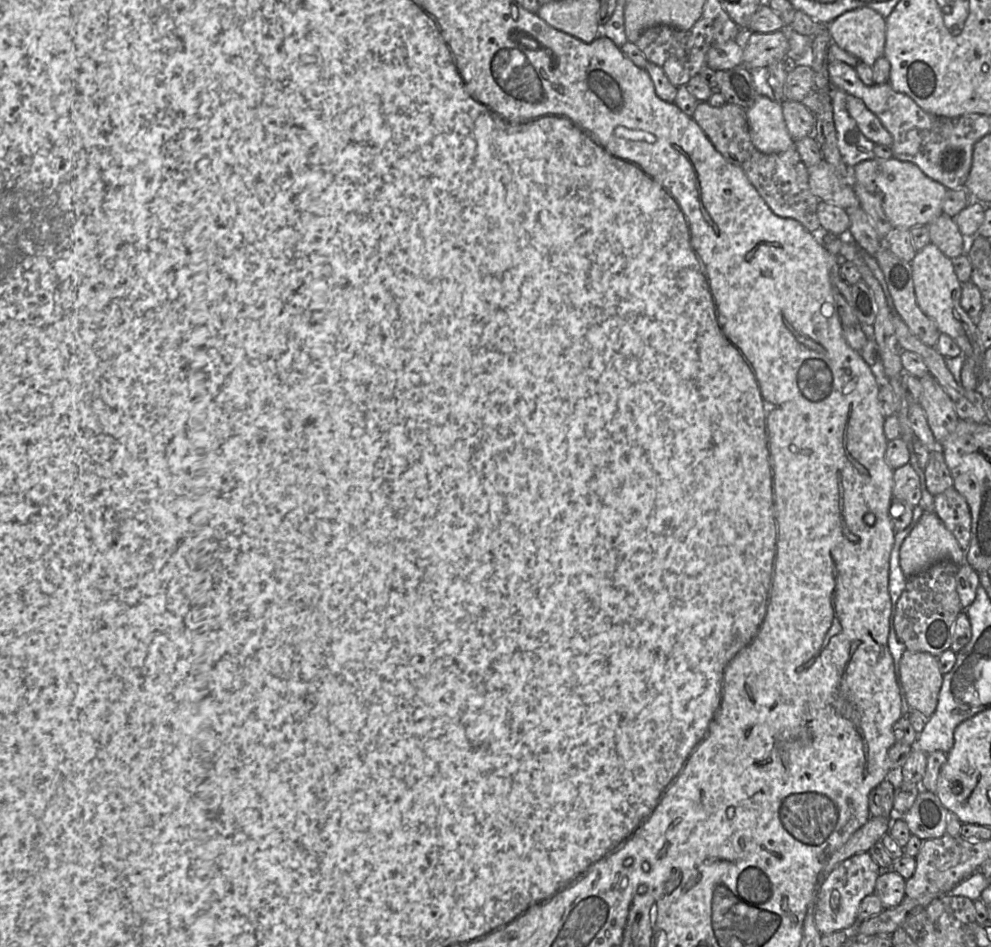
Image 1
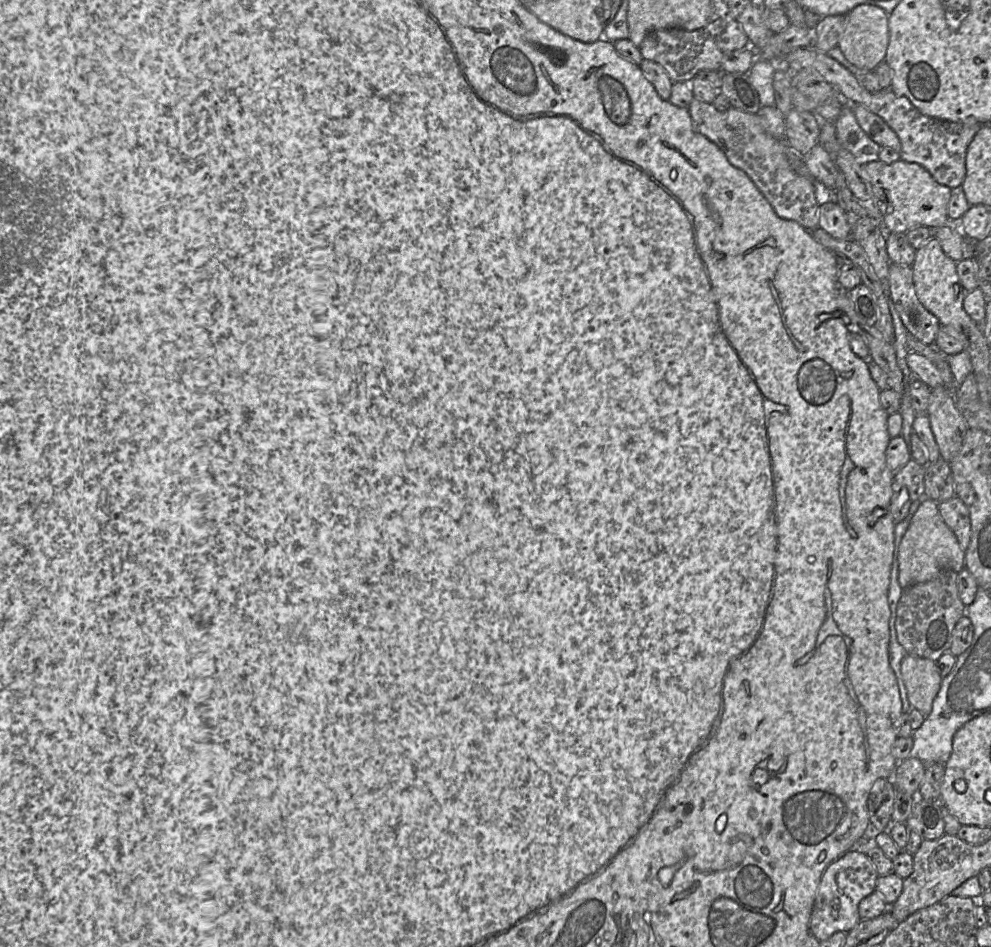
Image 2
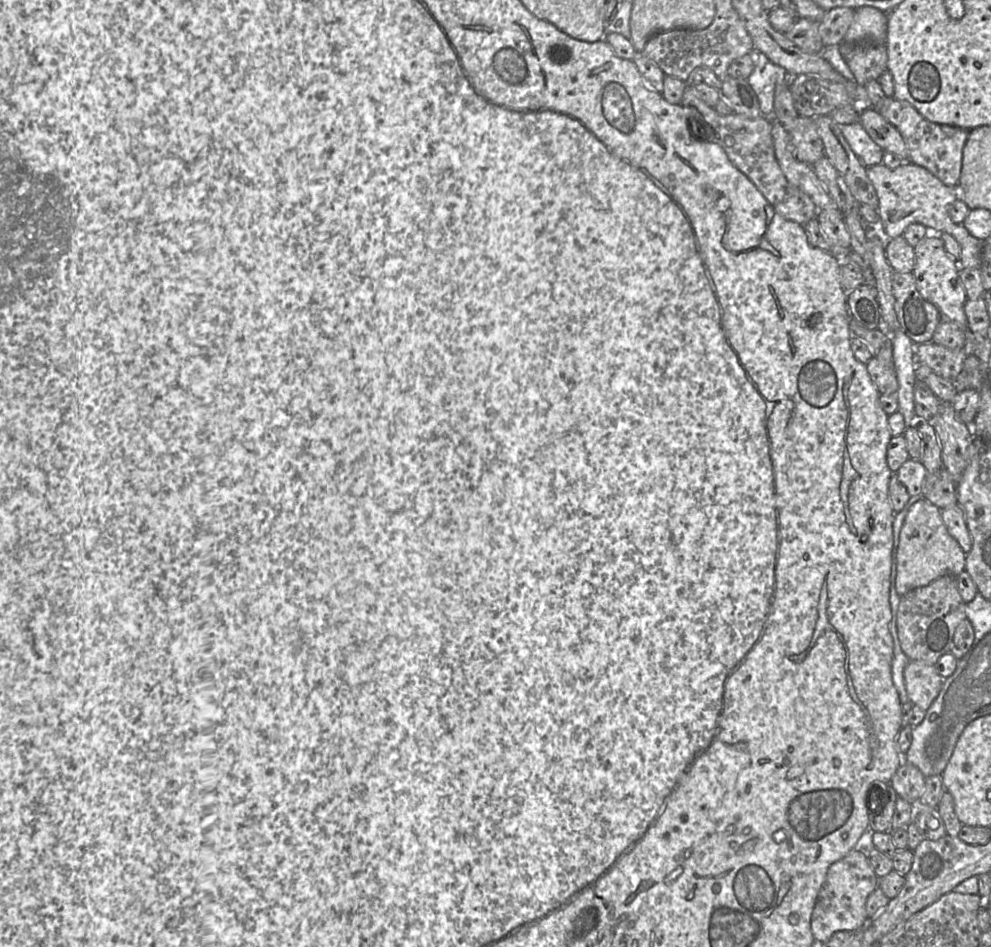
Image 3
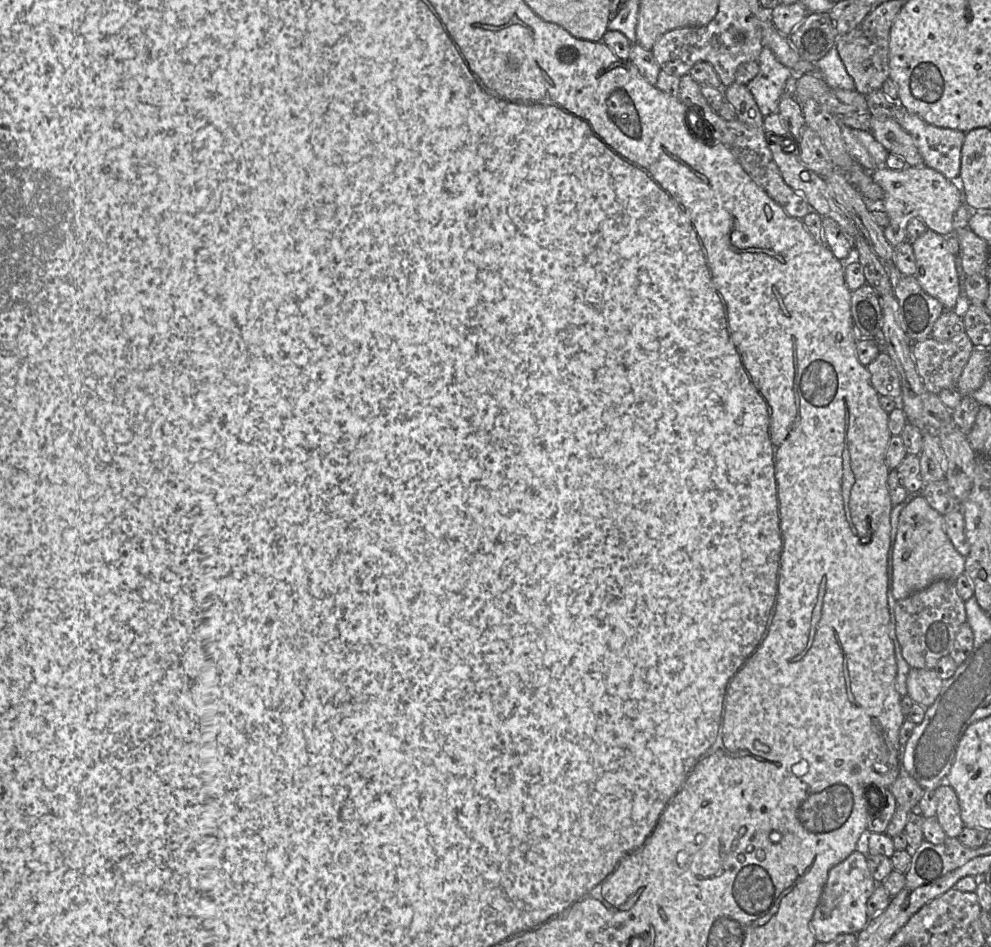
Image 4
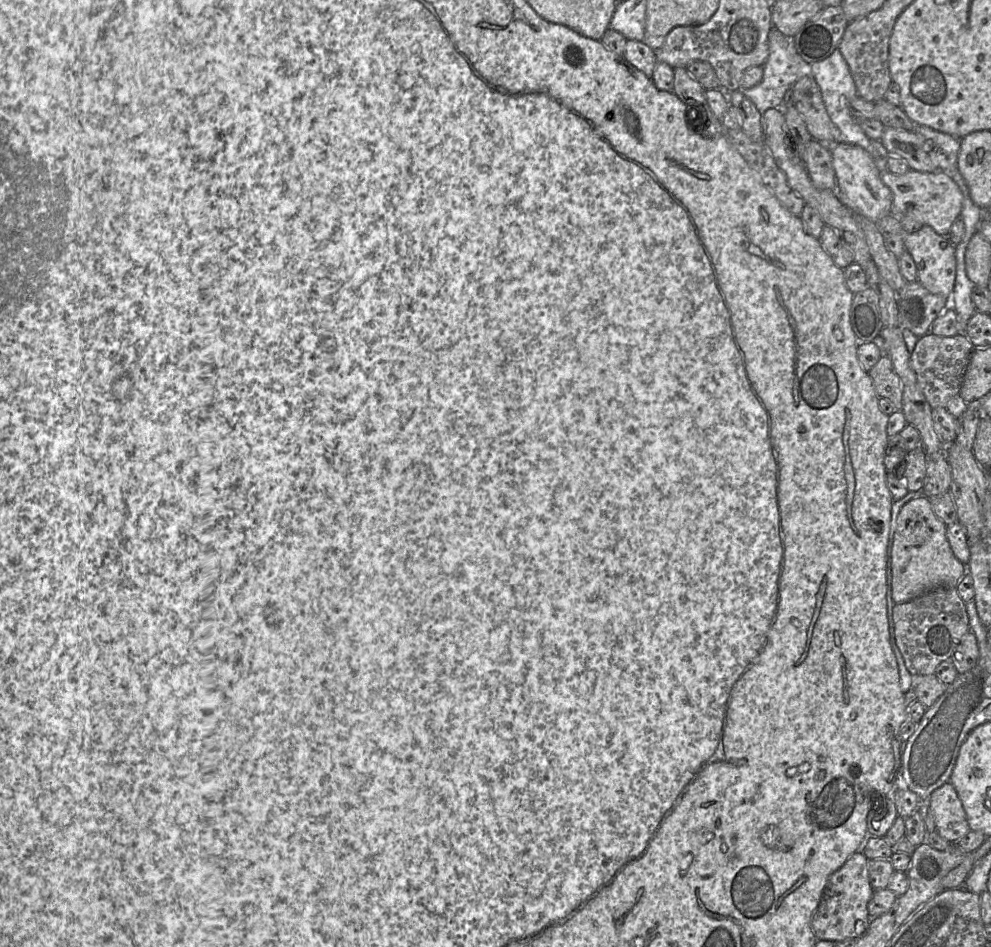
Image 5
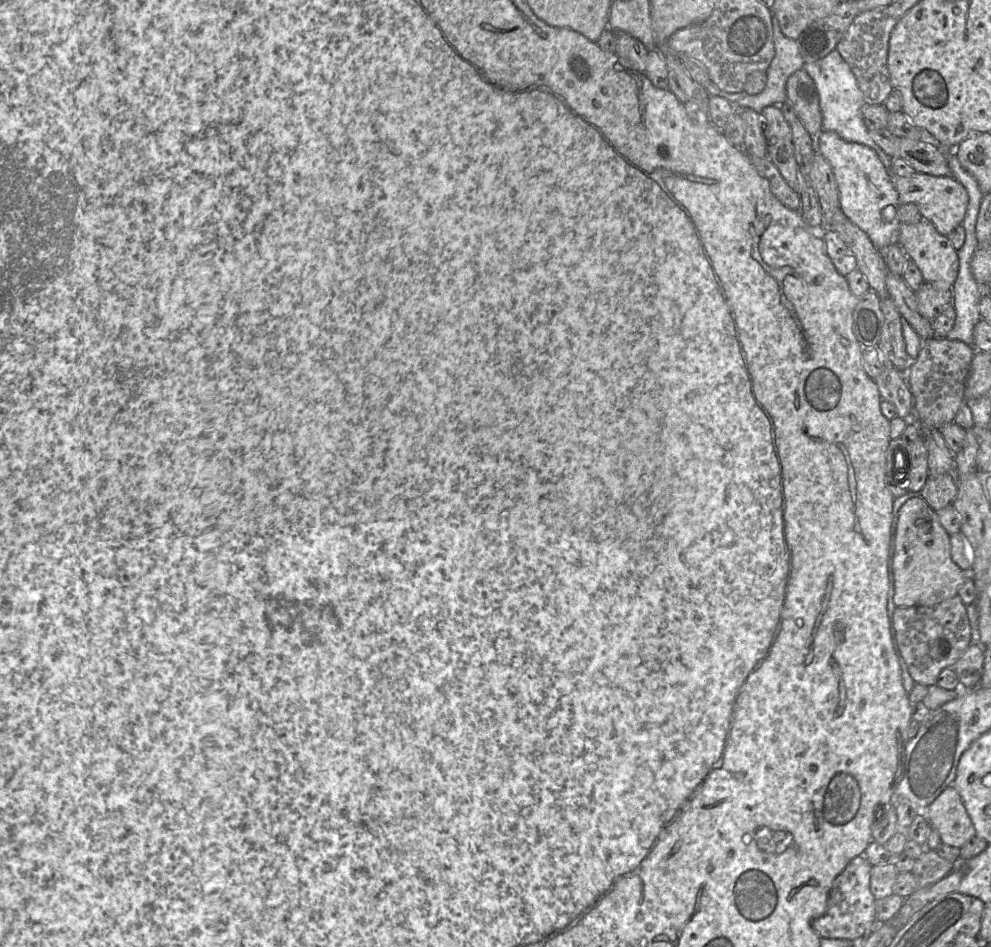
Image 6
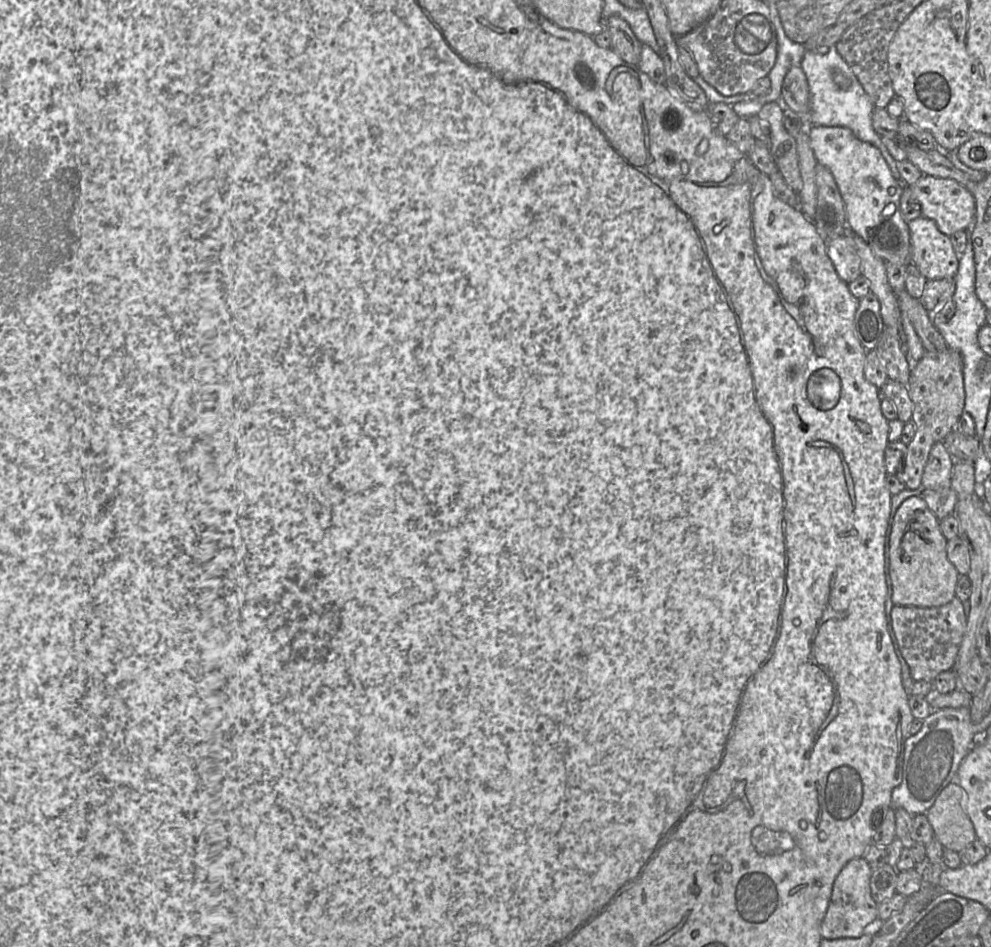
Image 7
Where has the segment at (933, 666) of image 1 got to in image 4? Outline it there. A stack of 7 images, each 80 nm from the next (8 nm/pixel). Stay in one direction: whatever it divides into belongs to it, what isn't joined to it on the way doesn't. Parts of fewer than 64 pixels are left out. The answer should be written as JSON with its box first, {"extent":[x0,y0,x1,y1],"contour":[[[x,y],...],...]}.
{"extent":[907,668,943,708],"contour":[[[910,668],[907,679],[907,695],[915,702],[928,708],[933,704],[943,686],[934,669]]]}

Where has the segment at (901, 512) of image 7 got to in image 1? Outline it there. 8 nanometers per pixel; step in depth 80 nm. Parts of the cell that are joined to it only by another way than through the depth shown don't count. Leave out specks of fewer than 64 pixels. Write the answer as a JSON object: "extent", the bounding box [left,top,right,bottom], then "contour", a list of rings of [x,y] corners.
{"extent":[899,512,966,579],"contour":[[[923,512],[917,524],[901,544],[899,554],[901,570],[907,579],[926,571],[941,561],[950,561],[956,565],[966,563],[965,551],[935,512]]]}

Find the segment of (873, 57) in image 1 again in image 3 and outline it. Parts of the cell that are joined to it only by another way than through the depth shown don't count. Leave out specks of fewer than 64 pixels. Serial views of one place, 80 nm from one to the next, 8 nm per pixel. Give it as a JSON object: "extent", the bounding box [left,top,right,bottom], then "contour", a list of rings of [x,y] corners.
{"extent":[843,6,887,44],"contour":[[[871,6],[855,9],[853,21],[843,42],[886,44],[887,15],[887,13]]]}

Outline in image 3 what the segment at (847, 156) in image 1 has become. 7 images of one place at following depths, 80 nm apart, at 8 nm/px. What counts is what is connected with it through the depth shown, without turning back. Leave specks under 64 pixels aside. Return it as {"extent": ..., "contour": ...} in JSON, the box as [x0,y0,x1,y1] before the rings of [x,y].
{"extent":[840,122,884,167],"contour":[[[860,122],[840,126],[853,152],[866,167],[881,164],[884,150],[877,145]]]}

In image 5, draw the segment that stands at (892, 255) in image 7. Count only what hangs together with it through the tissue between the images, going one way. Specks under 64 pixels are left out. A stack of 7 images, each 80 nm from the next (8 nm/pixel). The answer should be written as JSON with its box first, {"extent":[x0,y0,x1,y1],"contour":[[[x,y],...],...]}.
{"extent":[830,143,893,223],"contour":[[[835,143],[830,147],[836,175],[836,194],[840,201],[852,212],[860,214],[877,223],[891,214],[893,194],[881,179],[879,169],[872,155],[857,145]]]}

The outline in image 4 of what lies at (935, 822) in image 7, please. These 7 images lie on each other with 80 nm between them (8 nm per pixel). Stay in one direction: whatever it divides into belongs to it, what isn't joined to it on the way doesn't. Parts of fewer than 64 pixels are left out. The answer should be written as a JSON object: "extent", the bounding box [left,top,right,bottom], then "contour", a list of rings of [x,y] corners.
{"extent":[936,782,964,838],"contour":[[[942,782],[936,789],[937,799],[936,818],[947,837],[956,838],[964,828],[961,819],[958,797],[954,789]]]}

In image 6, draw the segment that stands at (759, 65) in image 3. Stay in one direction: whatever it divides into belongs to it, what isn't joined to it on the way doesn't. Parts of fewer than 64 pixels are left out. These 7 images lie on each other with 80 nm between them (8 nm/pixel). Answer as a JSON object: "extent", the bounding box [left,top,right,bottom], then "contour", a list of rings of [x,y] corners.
{"extent":[735,13,805,113],"contour":[[[772,13],[773,38],[775,45],[774,58],[766,70],[767,83],[762,92],[756,95],[745,95],[735,105],[737,109],[752,109],[757,113],[771,105],[781,105],[787,99],[786,82],[791,74],[803,69],[805,64],[797,40],[786,37],[778,19]]]}

